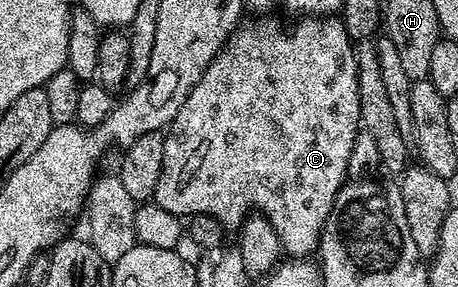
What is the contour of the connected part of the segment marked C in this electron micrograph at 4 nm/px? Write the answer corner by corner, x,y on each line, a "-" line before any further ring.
267,16
262,20
255,20
259,22
251,22
246,24
240,24
235,27
231,37
228,38
227,43
224,44
219,50
218,56
215,57
209,64
209,68
205,68
205,72
201,76
201,80
197,80
197,84
193,88
193,92
189,92
189,96
185,100
185,104
181,104
181,112
177,112
175,119
171,121
171,125
165,134
165,160
161,164
161,180
157,180
157,192
153,199
154,205
165,208
169,212
178,214
180,216
192,216
195,214
207,214
209,217
215,217
217,221
224,228
238,228
243,225
244,220
248,214
252,212
258,212
263,217
269,220
269,224
273,224
273,232
277,232
279,237
279,245
284,251
287,250
288,255
291,256
311,256
316,253
319,249
319,237
323,235
323,226
327,222
329,212
333,208
333,204
337,200
337,192
343,185
348,181
349,175
347,169
349,168
349,152
353,152
353,144
355,138
360,132
361,123
359,121
359,85
357,84
357,60
355,59
355,47
356,43
347,34
345,24
338,17
335,16
307,16
295,26
295,31
286,30
285,27
279,26
279,22
275,19
275,16

